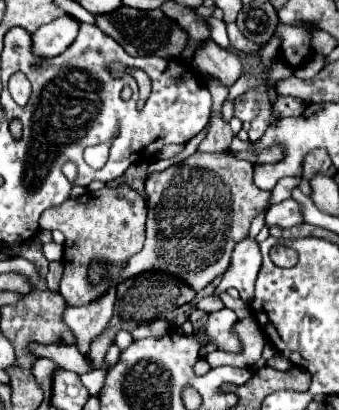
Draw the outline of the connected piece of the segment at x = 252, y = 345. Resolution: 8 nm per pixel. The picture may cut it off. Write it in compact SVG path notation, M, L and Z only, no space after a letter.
M248 316L244 320L238 320L234 324L234 334L240 338L240 344L242 344L242 350L240 352L226 352L226 350L216 350L216 352L210 352L206 356L208 364L212 368L216 366L222 366L222 364L228 364L228 366L246 366L246 368L252 368L260 356L262 356L262 348L264 348L264 336L262 336L262 330L258 326L258 322Z

